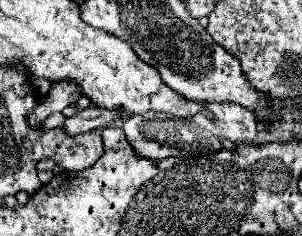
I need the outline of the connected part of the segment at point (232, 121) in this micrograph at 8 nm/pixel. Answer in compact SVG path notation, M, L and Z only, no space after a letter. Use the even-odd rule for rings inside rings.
M207 104L207 108L215 114L213 120L207 120L203 114L193 116L191 120L201 124L203 128L211 130L219 138L237 142L237 144L251 144L257 136L257 118L239 104Z

